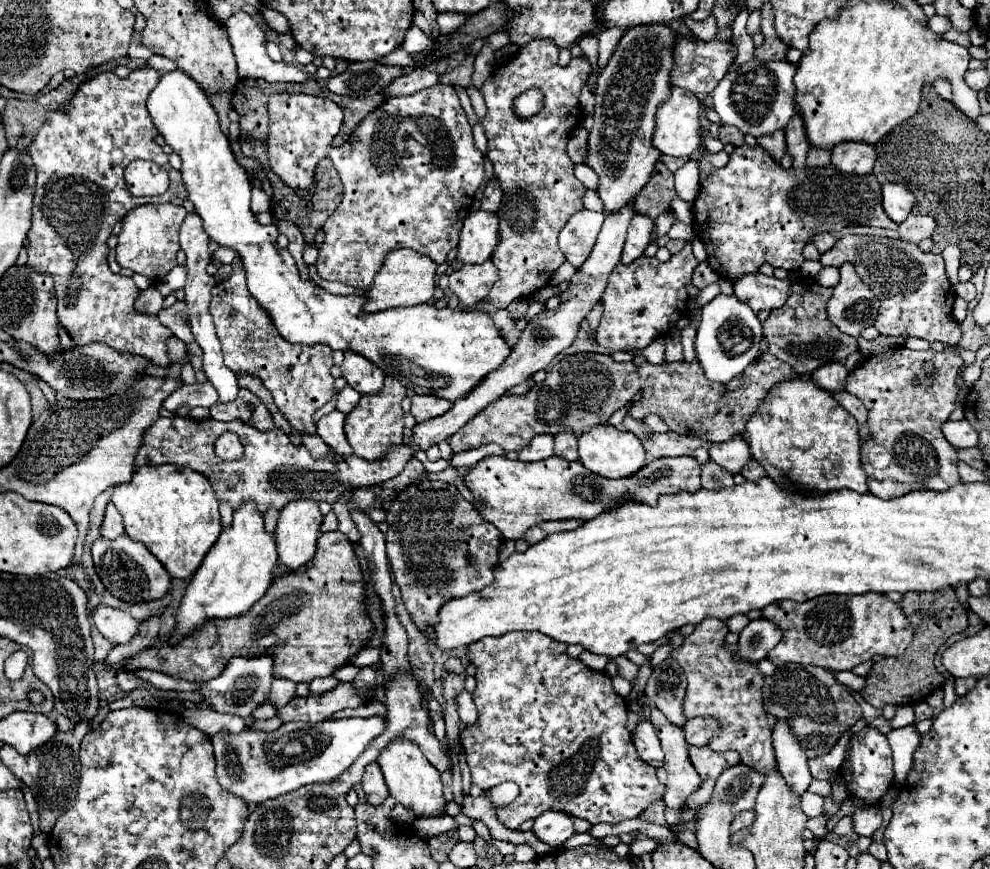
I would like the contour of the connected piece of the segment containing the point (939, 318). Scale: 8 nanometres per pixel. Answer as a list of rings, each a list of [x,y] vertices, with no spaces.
[[[843,236],[837,240],[837,244],[825,252],[819,260],[823,266],[841,266],[845,262],[853,264],[859,278],[863,280],[865,286],[869,286],[875,296],[881,302],[881,310],[875,322],[875,328],[883,336],[915,336],[923,338],[927,342],[947,342],[947,344],[959,344],[961,340],[961,324],[955,322],[951,308],[955,302],[955,292],[945,276],[945,266],[941,254],[933,252],[923,252],[919,250],[917,244],[907,244],[905,240],[899,238],[877,238],[877,236]]]

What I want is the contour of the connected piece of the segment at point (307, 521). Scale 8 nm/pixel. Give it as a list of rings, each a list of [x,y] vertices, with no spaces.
[[[293,500],[281,508],[275,528],[277,552],[289,570],[297,570],[315,556],[321,520],[319,504],[311,500]]]

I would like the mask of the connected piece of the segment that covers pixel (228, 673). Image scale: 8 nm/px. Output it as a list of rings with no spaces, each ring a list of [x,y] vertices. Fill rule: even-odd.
[[[271,656],[231,658],[221,676],[201,686],[201,694],[205,696],[205,702],[215,712],[237,714],[237,716],[247,718],[257,708],[257,704],[265,702],[265,696],[271,692],[271,682],[273,682],[273,658]]]

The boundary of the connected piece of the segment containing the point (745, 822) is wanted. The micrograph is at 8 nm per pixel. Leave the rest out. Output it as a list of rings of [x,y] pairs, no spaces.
[[[747,810],[747,812],[737,814],[735,820],[733,820],[733,824],[731,824],[731,832],[737,832],[737,830],[741,830],[741,828],[751,826],[753,820],[755,820],[755,812],[753,812],[753,810]]]

